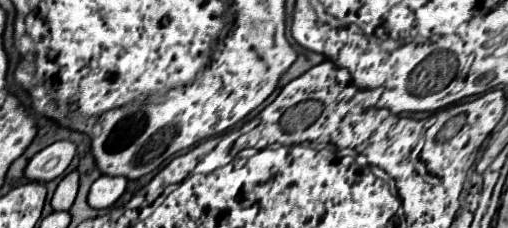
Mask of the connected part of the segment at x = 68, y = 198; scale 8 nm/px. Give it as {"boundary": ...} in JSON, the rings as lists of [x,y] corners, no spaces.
{"boundary":[[[71,171],[67,173],[61,183],[57,185],[57,191],[51,199],[51,205],[55,211],[69,211],[73,201],[75,201],[75,195],[77,195],[77,187],[79,187],[79,173],[77,171]]]}

